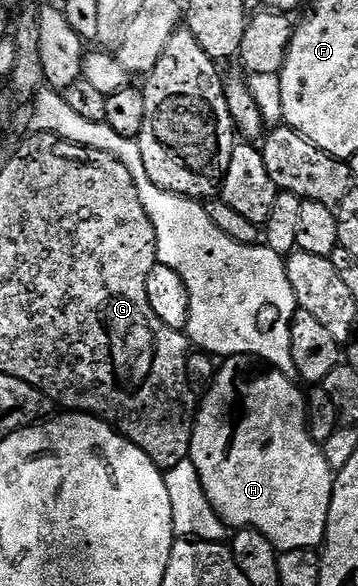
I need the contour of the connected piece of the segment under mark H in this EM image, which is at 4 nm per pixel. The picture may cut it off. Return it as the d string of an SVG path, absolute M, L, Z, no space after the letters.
M228 356L217 365L214 377L205 389L206 397L202 405L196 408L194 433L190 443L189 459L195 464L196 474L202 483L204 494L214 511L227 525L239 528L260 530L279 550L296 550L297 548L317 549L326 538L326 523L330 513L330 500L334 496L335 469L328 466L326 456L322 453L322 444L310 437L310 428L306 425L306 404L302 401L302 392L295 381L289 380L280 370L253 356Z

